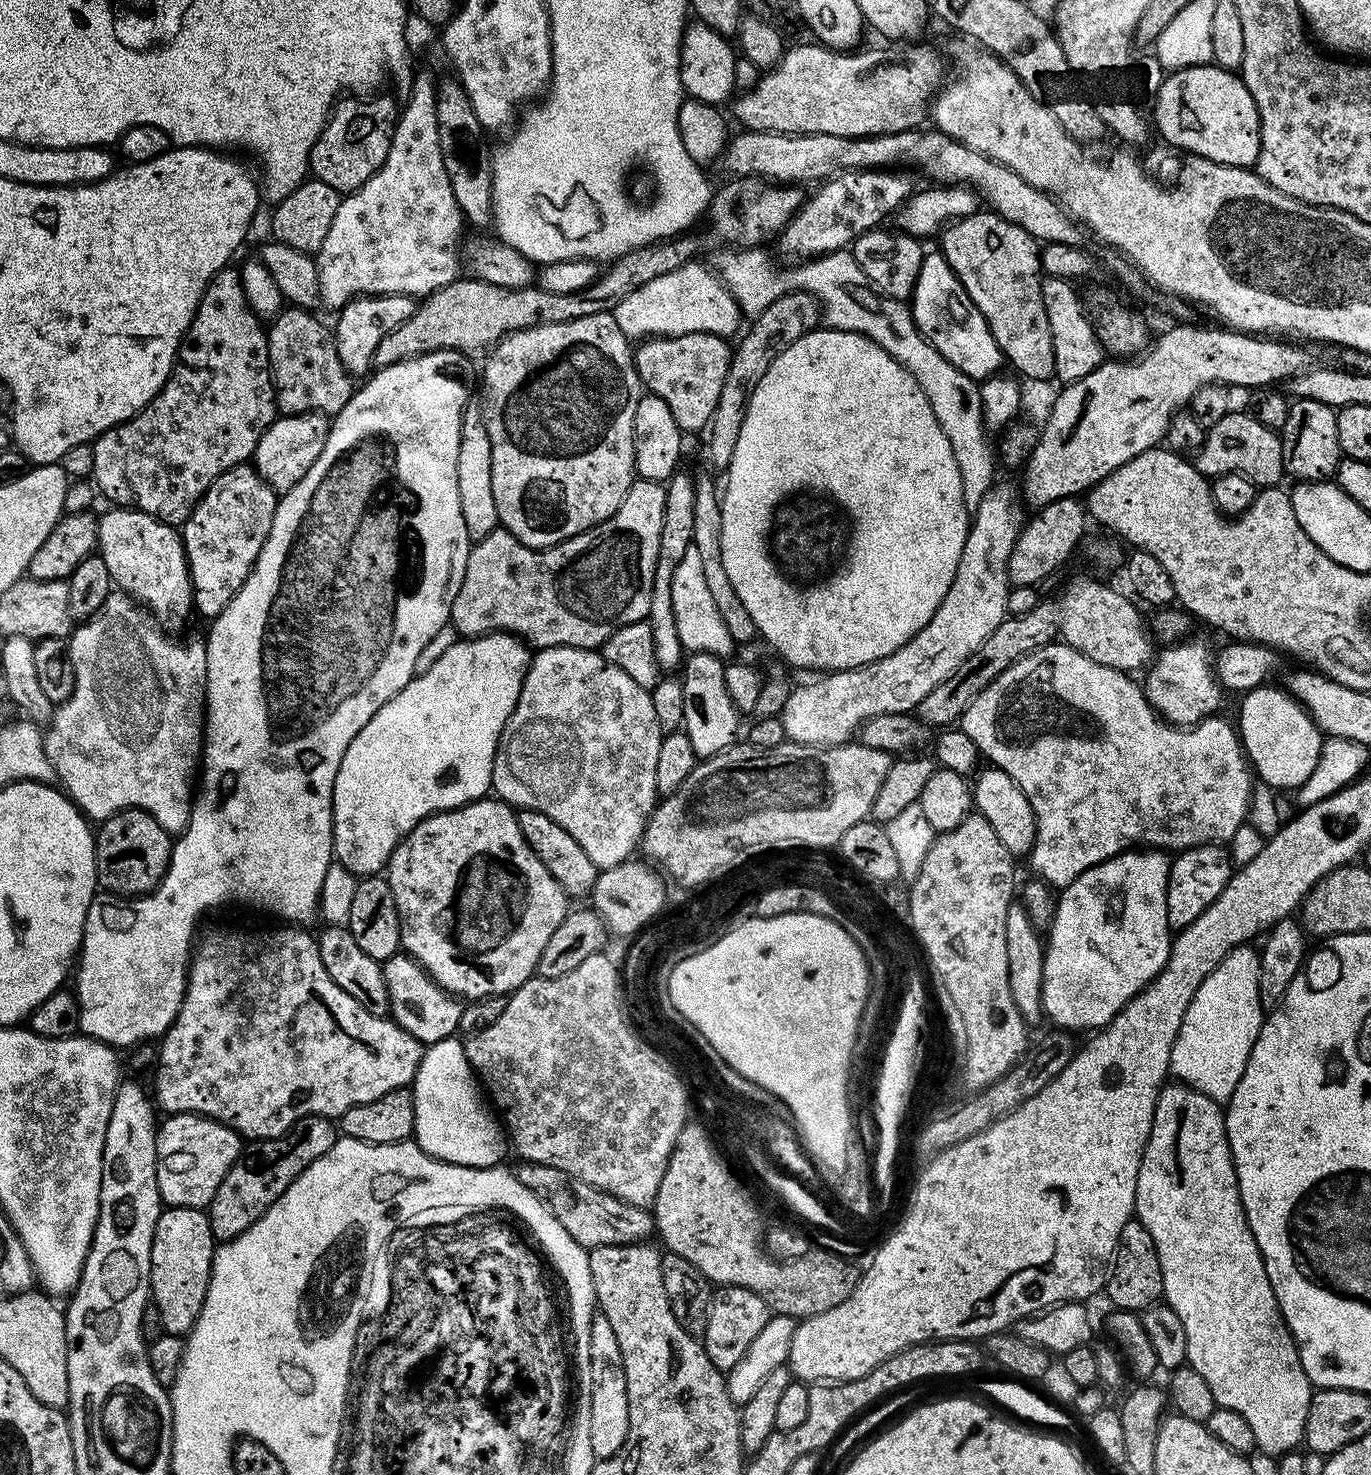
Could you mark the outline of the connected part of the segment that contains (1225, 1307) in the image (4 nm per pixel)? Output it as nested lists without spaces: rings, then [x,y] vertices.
[[[1165,1083],[1138,1170],[1134,1216],[1154,1238],[1158,1262],[1162,1262],[1163,1299],[1182,1318],[1186,1330],[1187,1363],[1206,1378],[1219,1407],[1238,1410],[1250,1422],[1257,1449],[1279,1458],[1301,1447],[1314,1385],[1302,1366],[1296,1340],[1284,1321],[1278,1298],[1274,1298],[1270,1278],[1266,1278],[1258,1242],[1246,1222],[1224,1113],[1217,1101],[1187,1084]]]

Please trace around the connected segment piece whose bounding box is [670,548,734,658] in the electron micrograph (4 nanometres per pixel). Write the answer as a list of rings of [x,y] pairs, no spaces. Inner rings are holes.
[[[696,548],[686,550],[686,558],[678,562],[678,570],[674,570],[674,582],[670,582],[670,602],[674,602],[674,622],[678,625],[678,638],[682,642],[685,653],[713,652],[715,656],[728,658],[734,649],[734,641],[722,614],[718,614],[718,605],[706,586],[705,573],[702,571],[702,557]]]

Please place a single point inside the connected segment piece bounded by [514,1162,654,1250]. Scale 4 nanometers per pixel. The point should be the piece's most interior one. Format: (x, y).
(593, 1218)

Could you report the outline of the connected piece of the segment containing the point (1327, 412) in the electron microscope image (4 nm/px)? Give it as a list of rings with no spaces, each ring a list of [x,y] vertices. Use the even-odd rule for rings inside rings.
[[[1296,398],[1288,405],[1286,426],[1279,433],[1284,451],[1284,470],[1296,482],[1331,481],[1340,465],[1342,453],[1338,446],[1337,409],[1317,400]]]

